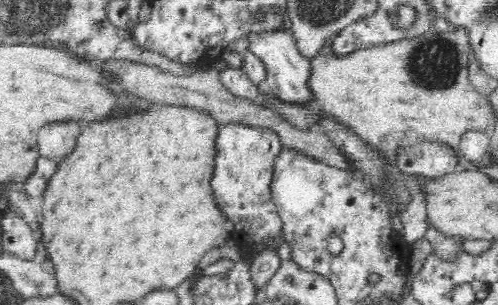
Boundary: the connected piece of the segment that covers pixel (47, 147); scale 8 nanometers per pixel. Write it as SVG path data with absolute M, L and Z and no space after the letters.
M54 120L40 127L37 133L39 155L59 160L66 157L82 132L80 123L78 120Z

